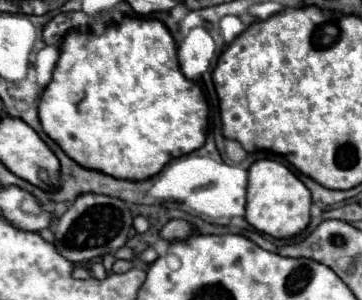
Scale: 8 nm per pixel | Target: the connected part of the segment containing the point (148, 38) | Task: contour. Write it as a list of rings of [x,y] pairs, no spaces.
[[[125,16],[121,22],[110,24],[103,34],[93,34],[93,32],[81,32],[81,30],[69,30],[63,38],[63,44],[59,48],[59,60],[53,70],[51,82],[45,86],[39,102],[39,120],[41,128],[45,134],[55,140],[67,156],[71,156],[75,162],[79,162],[85,168],[95,168],[99,172],[105,172],[113,178],[125,178],[125,180],[145,180],[155,176],[169,160],[191,154],[193,150],[201,148],[207,138],[207,114],[209,106],[207,100],[199,88],[197,82],[187,80],[179,68],[177,62],[177,44],[169,32],[169,28],[161,20],[143,20],[143,18],[131,18]]]

